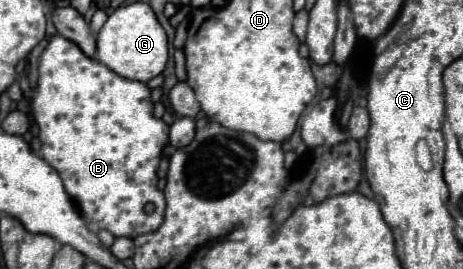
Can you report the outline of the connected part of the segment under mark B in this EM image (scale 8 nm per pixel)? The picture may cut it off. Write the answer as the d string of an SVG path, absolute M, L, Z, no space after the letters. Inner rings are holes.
M53 35L39 57L39 83L31 111L39 125L41 153L43 159L61 175L65 191L77 203L93 233L107 229L115 237L133 237L155 231L161 225L165 199L157 189L157 167L161 151L169 141L169 125L153 117L149 95L151 91L145 83L119 77L97 59L85 57L75 43L61 35ZM147 203L155 205L153 213L145 213Z

